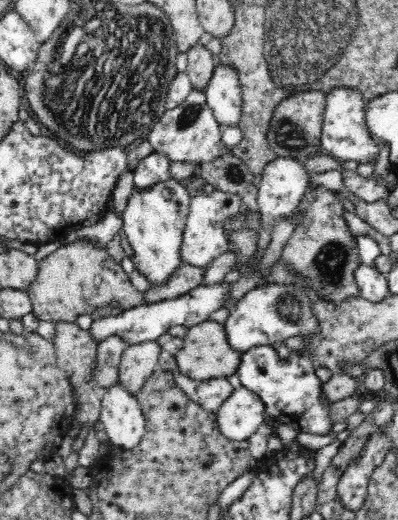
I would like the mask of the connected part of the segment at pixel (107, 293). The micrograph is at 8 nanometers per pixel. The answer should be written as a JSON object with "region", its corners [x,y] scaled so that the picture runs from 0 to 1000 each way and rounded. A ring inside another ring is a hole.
{"region":[[[193,456],[103,500],[88,538],[63,558],[80,581],[80,602],[128,623],[151,615],[188,619],[196,604],[226,606],[274,585],[309,596],[357,585],[357,563],[324,540],[302,504],[274,488],[264,471],[219,456]]]}

